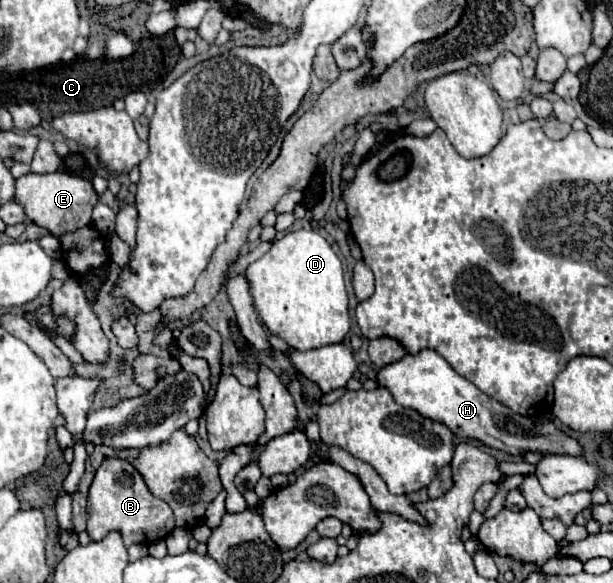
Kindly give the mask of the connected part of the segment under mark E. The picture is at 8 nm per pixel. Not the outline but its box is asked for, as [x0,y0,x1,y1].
[16,172,98,236]

